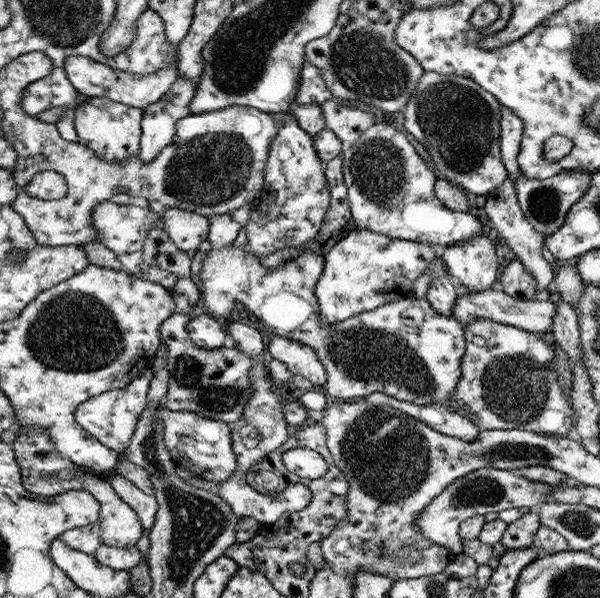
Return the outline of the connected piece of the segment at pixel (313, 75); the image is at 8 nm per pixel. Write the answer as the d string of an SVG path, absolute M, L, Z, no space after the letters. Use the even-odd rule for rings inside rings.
M305 60L299 92L295 102L298 105L322 105L334 97L318 68Z

